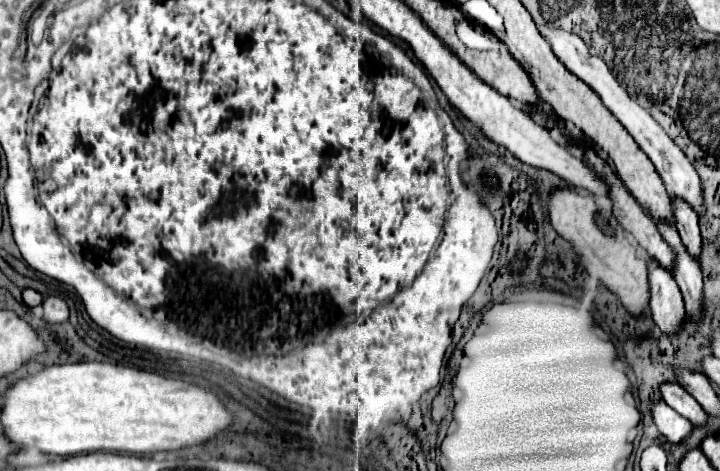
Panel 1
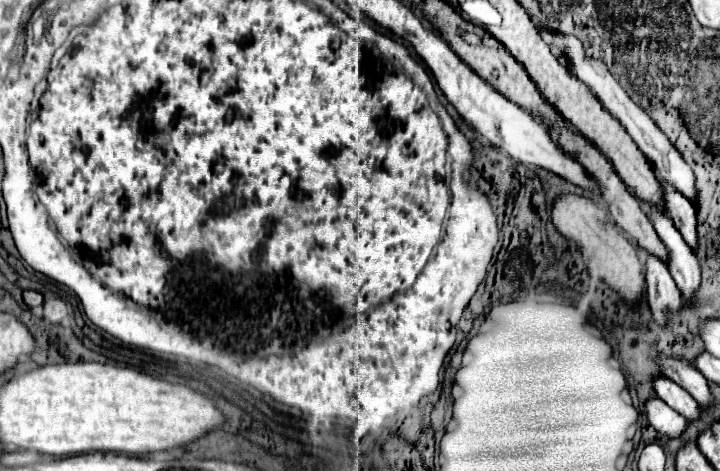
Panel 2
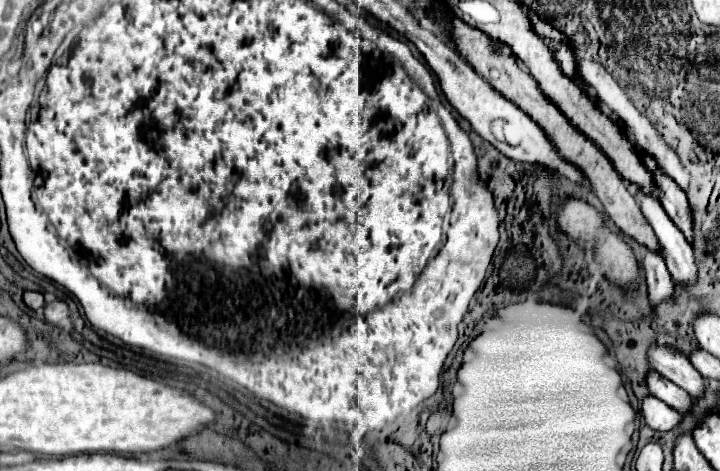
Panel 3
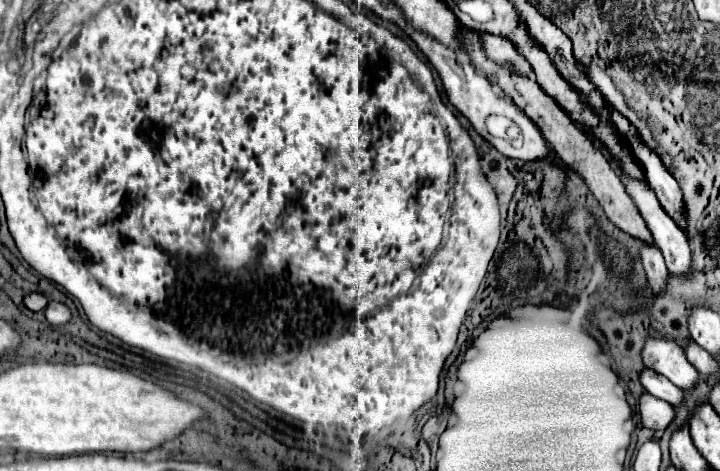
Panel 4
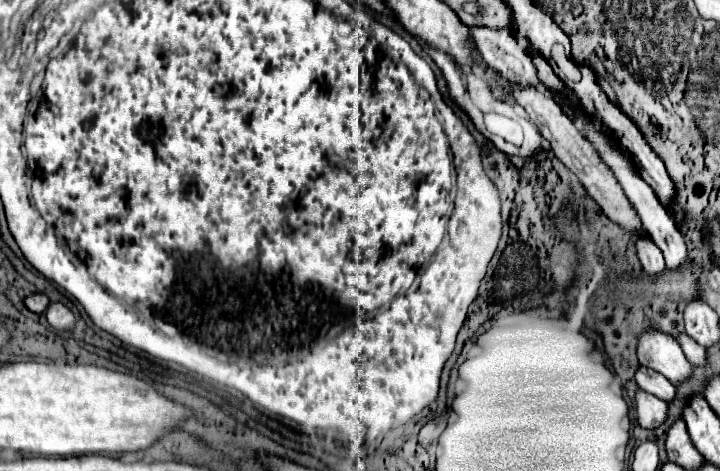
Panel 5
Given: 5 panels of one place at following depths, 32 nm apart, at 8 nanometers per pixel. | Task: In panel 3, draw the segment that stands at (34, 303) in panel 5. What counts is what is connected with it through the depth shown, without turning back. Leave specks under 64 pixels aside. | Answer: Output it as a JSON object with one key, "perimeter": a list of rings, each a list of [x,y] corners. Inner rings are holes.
{"perimeter":[[[24,292],[24,304],[32,310],[38,310],[44,306],[44,296],[40,292]]]}

